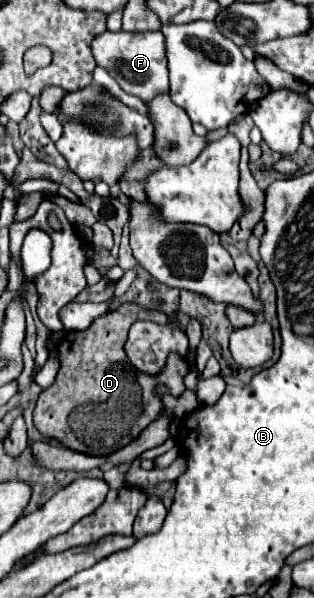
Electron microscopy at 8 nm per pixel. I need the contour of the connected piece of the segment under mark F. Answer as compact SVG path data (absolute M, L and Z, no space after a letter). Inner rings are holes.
M105 31L91 41L91 51L97 65L107 69L107 73L119 83L119 87L125 93L135 95L141 101L151 101L157 93L169 91L165 37L161 31L145 31L145 33Z

